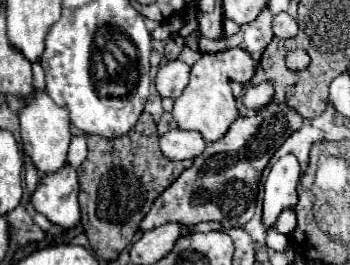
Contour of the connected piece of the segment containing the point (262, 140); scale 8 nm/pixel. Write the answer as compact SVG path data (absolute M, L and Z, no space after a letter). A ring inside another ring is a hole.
M268 103L254 117L240 117L232 123L232 129L194 159L194 165L186 169L152 205L140 231L146 233L164 223L178 221L186 227L194 227L202 221L220 221L224 227L242 227L254 215L258 185L264 167L280 145L300 127L304 117L286 103Z

